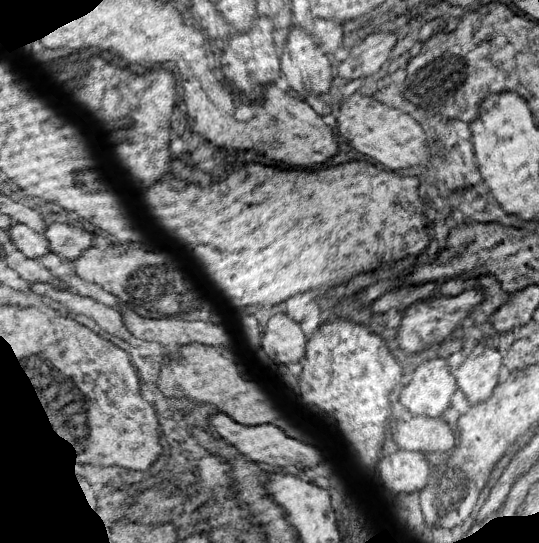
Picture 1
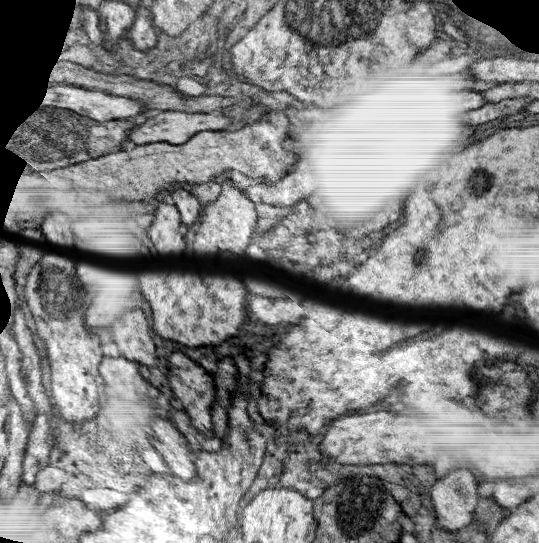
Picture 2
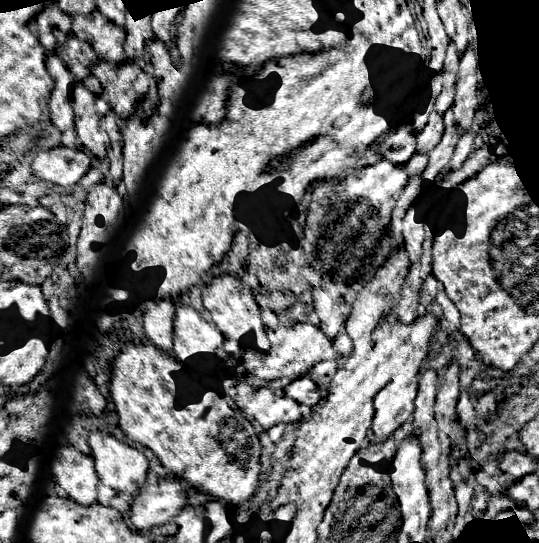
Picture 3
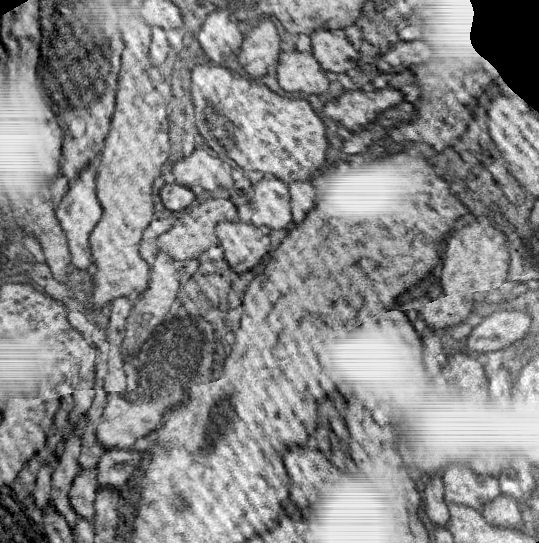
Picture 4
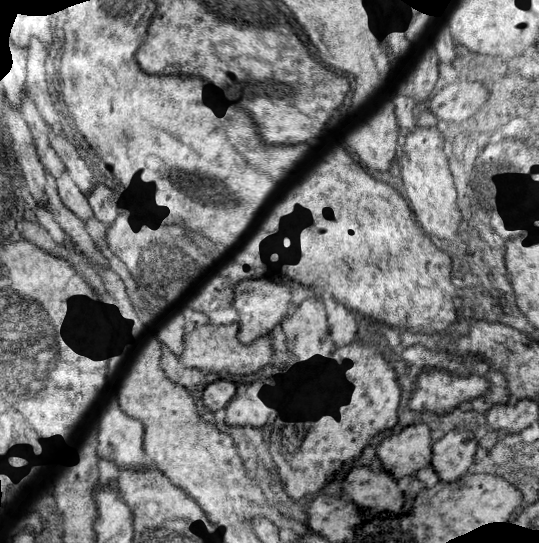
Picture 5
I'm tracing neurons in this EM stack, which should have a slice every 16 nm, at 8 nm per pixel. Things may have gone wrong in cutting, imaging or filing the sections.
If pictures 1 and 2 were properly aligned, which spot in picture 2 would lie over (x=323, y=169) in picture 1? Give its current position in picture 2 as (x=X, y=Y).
(x=398, y=381)

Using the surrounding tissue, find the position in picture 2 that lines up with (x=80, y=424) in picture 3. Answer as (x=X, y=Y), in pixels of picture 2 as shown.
(x=162, y=374)

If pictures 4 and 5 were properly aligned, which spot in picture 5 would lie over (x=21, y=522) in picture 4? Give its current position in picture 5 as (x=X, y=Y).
(x=8, y=197)

